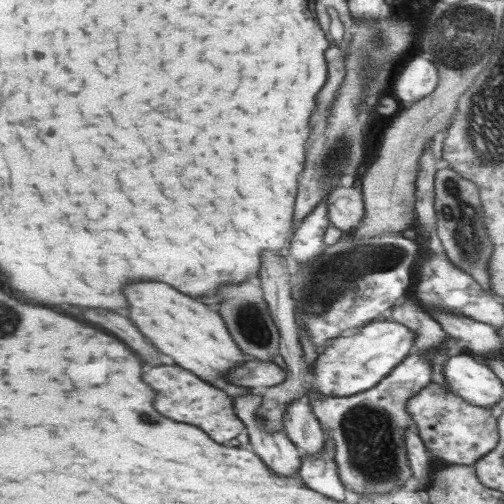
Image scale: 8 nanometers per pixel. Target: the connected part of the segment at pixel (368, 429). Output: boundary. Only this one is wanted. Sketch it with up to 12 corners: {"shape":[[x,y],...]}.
{"shape":[[413,350],[375,387],[306,400],[345,486],[387,494],[412,476],[405,402],[430,384]]}

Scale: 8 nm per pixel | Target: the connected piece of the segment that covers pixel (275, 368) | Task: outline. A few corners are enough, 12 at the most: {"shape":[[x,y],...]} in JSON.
{"shape":[[252,360],[234,368],[230,382],[275,386],[288,374],[273,361]]}

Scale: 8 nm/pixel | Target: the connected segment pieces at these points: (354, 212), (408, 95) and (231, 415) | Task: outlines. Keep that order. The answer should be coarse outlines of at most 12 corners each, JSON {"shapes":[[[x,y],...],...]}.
{"shapes":[[[362,180],[329,195],[331,225],[346,234],[364,218]],[[422,54],[405,61],[393,94],[405,106],[437,82],[435,62]],[[181,366],[145,374],[157,412],[219,444],[247,429],[233,396]]]}

